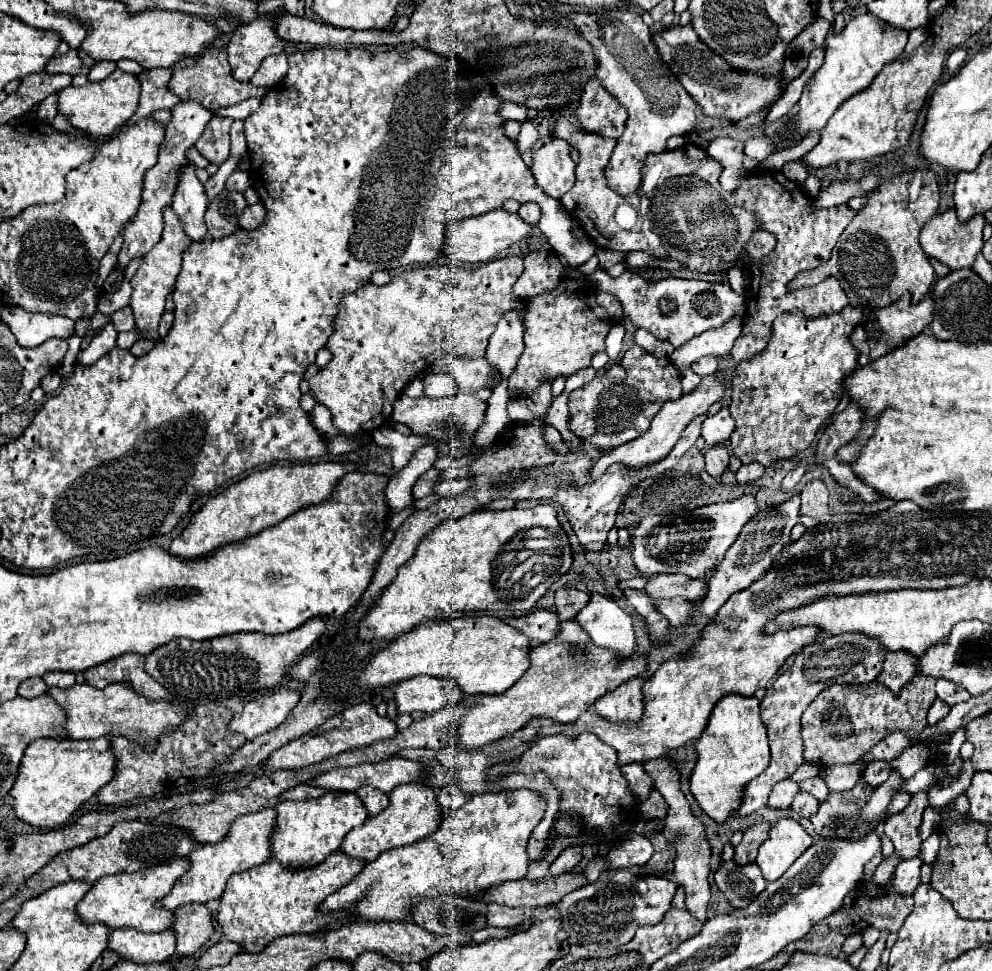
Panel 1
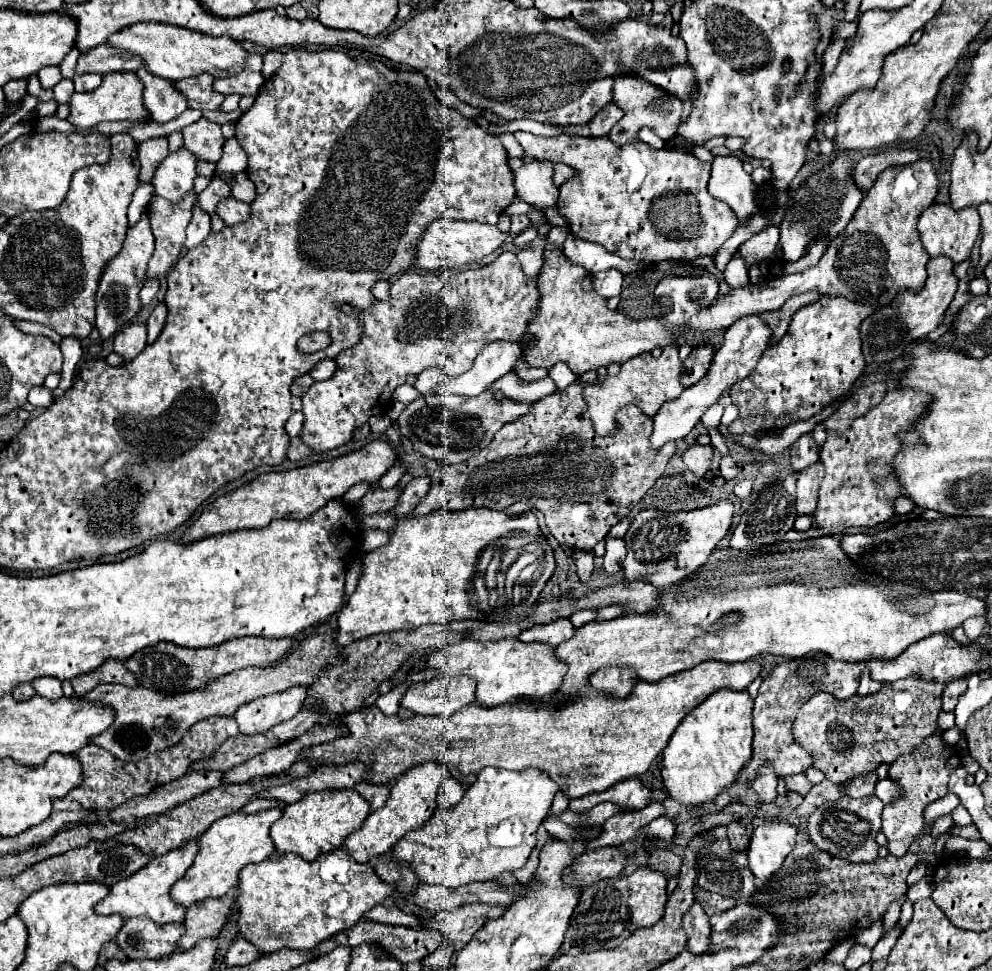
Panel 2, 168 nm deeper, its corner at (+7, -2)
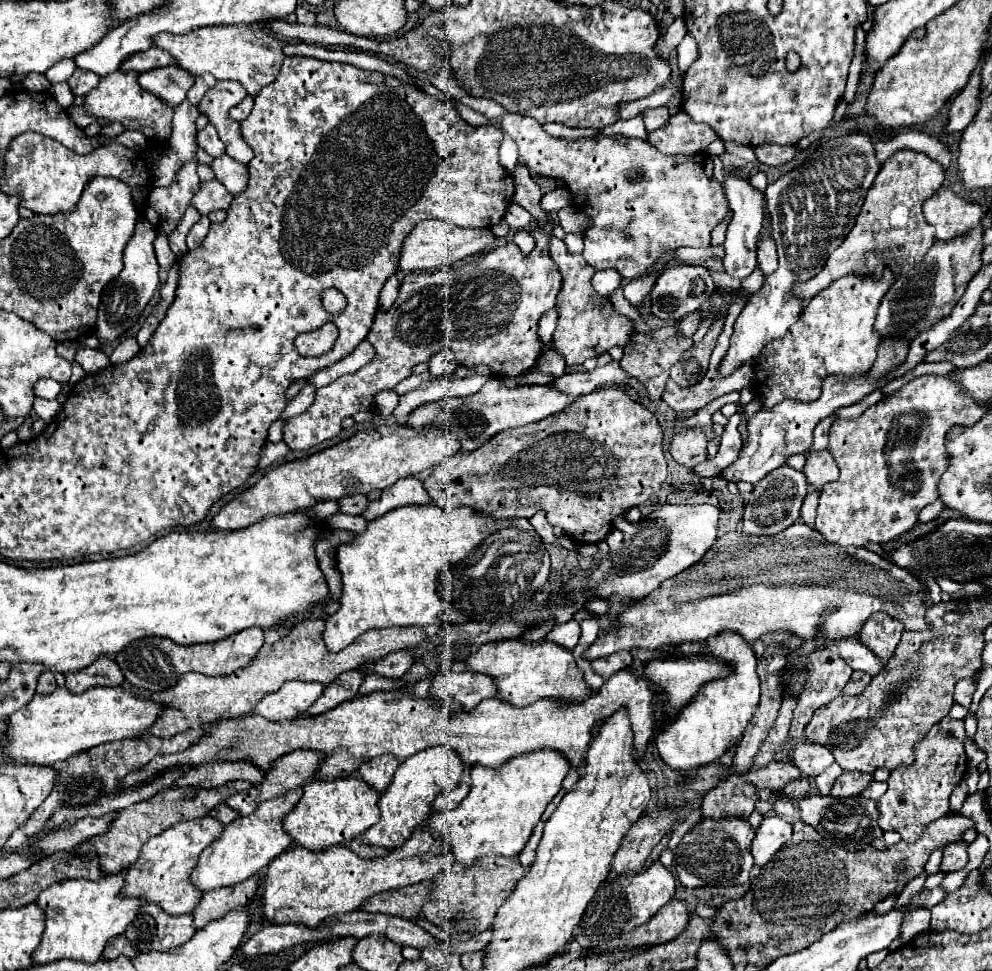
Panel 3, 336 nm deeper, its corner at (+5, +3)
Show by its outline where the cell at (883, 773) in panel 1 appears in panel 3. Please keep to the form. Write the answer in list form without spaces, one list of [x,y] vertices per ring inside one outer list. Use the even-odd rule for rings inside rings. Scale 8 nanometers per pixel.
[[[842,772],[838,776],[838,780],[834,782],[830,794],[832,796],[854,796],[854,794],[860,794],[864,788],[870,786],[872,782],[872,774],[864,774],[864,772]]]

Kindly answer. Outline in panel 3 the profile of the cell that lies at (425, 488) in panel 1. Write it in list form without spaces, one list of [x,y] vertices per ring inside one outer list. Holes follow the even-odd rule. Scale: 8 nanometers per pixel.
[[[366,494],[340,498],[340,512],[344,514],[362,514],[370,506],[370,498]]]

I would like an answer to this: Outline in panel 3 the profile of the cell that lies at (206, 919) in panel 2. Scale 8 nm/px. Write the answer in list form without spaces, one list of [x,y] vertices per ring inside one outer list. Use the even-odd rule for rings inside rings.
[[[252,876],[240,882],[238,886],[226,886],[226,888],[204,892],[198,906],[192,912],[194,928],[200,930],[206,924],[226,916],[230,910],[244,908],[252,900],[256,888],[258,888],[258,876]]]

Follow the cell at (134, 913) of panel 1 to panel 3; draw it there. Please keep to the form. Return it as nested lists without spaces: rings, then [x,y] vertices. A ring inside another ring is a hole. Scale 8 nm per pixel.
[[[206,816],[206,818],[198,818],[198,820],[190,820],[190,822],[180,822],[180,824],[172,826],[170,830],[150,838],[144,844],[142,856],[138,858],[138,862],[126,870],[126,880],[124,880],[120,894],[128,896],[128,898],[138,896],[140,900],[154,902],[166,914],[172,914],[172,916],[190,914],[198,904],[198,896],[202,896],[202,894],[188,882],[188,876],[190,876],[194,864],[198,862],[200,852],[212,840],[216,840],[216,836],[220,836],[220,832],[222,832],[222,824],[218,820]]]

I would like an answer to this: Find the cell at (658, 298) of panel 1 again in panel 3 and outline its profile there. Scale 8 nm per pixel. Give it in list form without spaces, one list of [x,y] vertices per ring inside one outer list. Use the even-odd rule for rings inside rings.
[[[682,264],[682,266],[670,266],[666,268],[654,288],[652,288],[652,312],[662,318],[662,320],[680,320],[682,316],[686,316],[688,312],[698,310],[704,300],[716,290],[716,284],[710,276],[710,270],[704,266],[696,266],[696,264]]]

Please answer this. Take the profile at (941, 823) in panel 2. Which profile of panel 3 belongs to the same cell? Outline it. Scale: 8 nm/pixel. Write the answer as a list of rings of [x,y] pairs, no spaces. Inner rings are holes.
[[[962,780],[962,784],[958,784],[958,788],[954,788],[954,792],[952,792],[952,796],[950,796],[950,812],[952,812],[952,814],[962,808],[966,796],[968,796],[968,788],[966,788],[966,782]]]

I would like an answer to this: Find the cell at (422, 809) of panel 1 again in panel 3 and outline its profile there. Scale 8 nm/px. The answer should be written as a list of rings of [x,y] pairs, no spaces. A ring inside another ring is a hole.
[[[434,746],[406,758],[396,768],[394,780],[388,786],[388,792],[380,796],[380,802],[378,802],[380,820],[362,834],[362,840],[368,846],[386,846],[386,848],[402,846],[432,810],[432,800],[440,792],[448,792],[460,782],[462,770],[464,770],[464,764],[460,762],[458,752],[454,752],[454,748],[450,746]]]

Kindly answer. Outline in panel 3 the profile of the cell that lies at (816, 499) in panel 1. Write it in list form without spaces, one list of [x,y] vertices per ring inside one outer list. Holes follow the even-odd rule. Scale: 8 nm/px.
[[[828,450],[810,452],[802,472],[806,474],[806,480],[814,490],[822,490],[824,484],[838,478],[838,466],[834,464],[834,458]]]

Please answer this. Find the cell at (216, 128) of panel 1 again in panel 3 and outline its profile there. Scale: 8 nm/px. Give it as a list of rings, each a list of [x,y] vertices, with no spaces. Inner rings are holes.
[[[206,124],[206,126],[198,132],[198,146],[200,146],[204,152],[208,152],[210,156],[214,156],[214,158],[218,158],[218,156],[224,154],[224,144],[222,144],[222,140],[218,138],[218,132],[216,132],[216,128],[214,128],[212,124]]]

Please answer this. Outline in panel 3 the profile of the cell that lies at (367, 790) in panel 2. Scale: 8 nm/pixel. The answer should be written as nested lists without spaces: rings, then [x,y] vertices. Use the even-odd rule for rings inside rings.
[[[380,756],[376,760],[370,760],[366,764],[362,764],[362,768],[358,768],[358,774],[362,776],[362,780],[366,784],[370,784],[376,792],[384,794],[386,788],[390,786],[392,782],[392,776],[394,776],[394,770],[400,762],[394,758],[394,756]]]

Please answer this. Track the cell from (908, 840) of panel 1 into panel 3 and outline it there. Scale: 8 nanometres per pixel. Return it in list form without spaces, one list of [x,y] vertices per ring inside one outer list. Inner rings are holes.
[[[946,716],[942,722],[934,724],[926,734],[926,740],[920,740],[918,748],[914,748],[914,756],[914,764],[898,766],[890,772],[888,792],[878,800],[878,826],[882,830],[898,832],[908,844],[914,844],[930,822],[948,814],[948,798],[968,770],[968,758],[964,752],[964,720],[952,720]]]

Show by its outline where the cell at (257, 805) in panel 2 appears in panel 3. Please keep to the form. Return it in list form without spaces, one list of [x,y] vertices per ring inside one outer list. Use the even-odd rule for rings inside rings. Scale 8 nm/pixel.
[[[220,804],[218,808],[214,808],[214,812],[212,812],[210,816],[218,818],[222,824],[228,824],[228,820],[234,820],[234,818],[238,818],[240,814],[236,814],[236,810],[234,810],[234,808],[230,808],[228,804]]]

